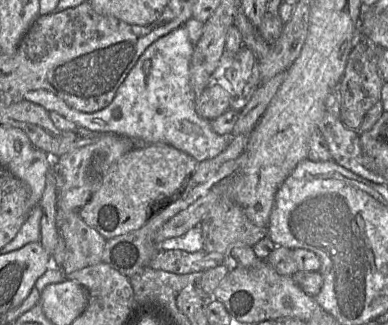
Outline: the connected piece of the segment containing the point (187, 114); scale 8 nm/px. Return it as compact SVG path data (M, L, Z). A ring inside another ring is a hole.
M184 25L153 42L130 70L112 102L97 112L85 113L73 109L45 89L31 90L24 95L24 99L41 105L48 112L59 113L78 127L125 136L135 143L168 144L192 156L199 163L220 154L230 143L230 137L215 133L211 120L200 117L196 112L196 95L189 78L194 47Z

